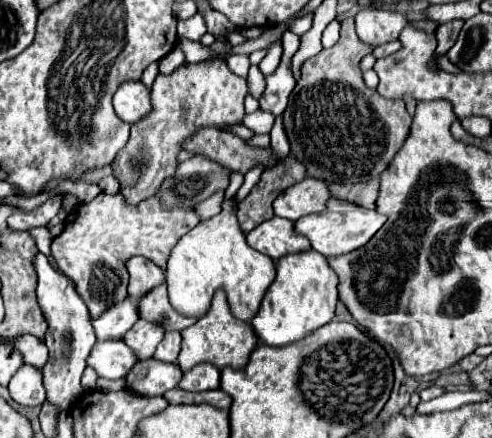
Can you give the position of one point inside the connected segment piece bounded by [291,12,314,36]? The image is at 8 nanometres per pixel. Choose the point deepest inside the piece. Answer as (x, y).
(302, 25)

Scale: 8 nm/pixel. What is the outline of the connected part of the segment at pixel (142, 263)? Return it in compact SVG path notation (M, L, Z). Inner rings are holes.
M133 256L127 260L129 270L129 298L139 300L139 296L147 294L151 288L165 282L165 272L153 264L149 258Z

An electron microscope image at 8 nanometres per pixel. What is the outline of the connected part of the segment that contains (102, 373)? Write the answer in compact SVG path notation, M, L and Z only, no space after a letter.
M121 340L97 342L87 358L87 366L91 366L99 378L119 380L135 366L135 354Z

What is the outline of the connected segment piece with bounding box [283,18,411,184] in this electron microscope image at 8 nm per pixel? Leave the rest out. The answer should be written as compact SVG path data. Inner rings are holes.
M345 18L339 42L323 48L301 66L301 78L283 112L283 126L287 128L291 154L307 168L311 178L341 184L379 178L379 172L391 164L409 134L411 116L405 110L405 102L381 98L361 78L359 60L369 52L373 48L367 48L357 38L353 18Z

